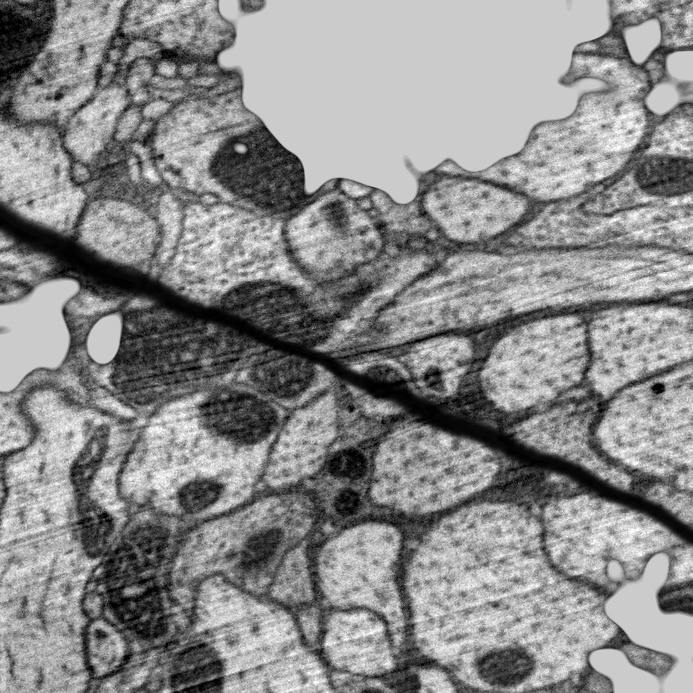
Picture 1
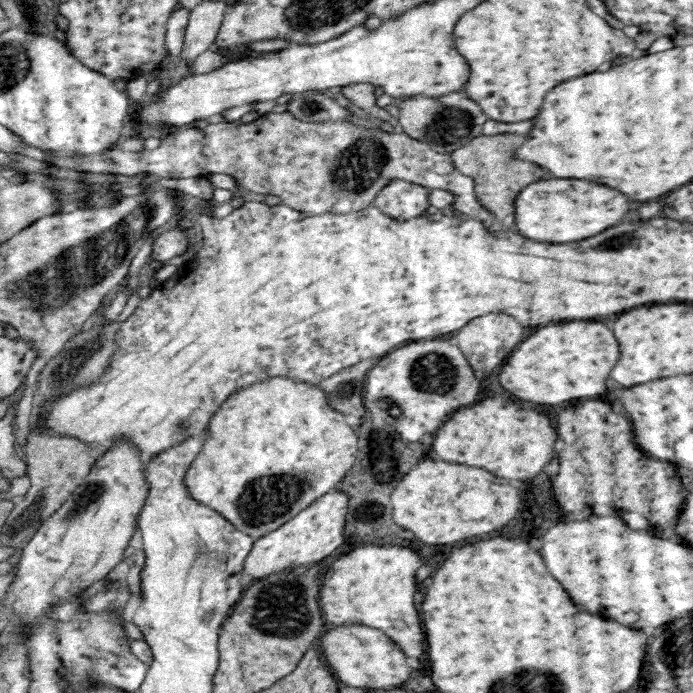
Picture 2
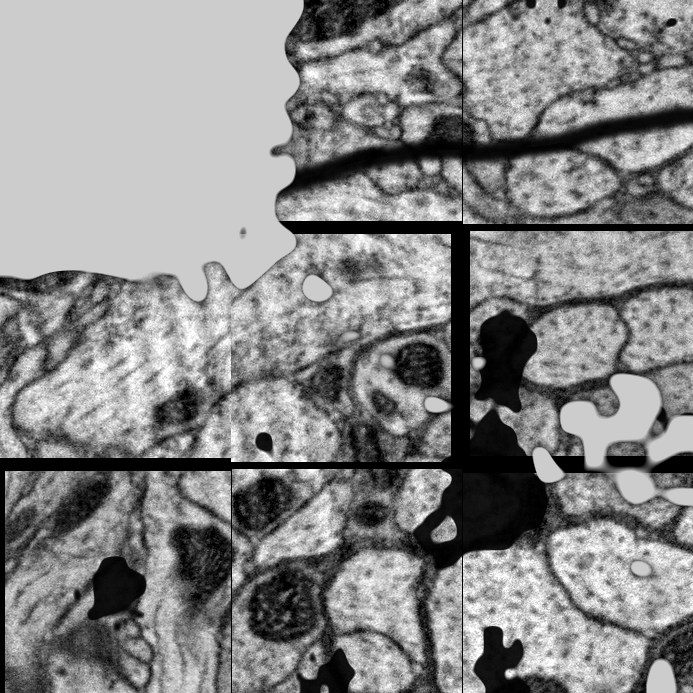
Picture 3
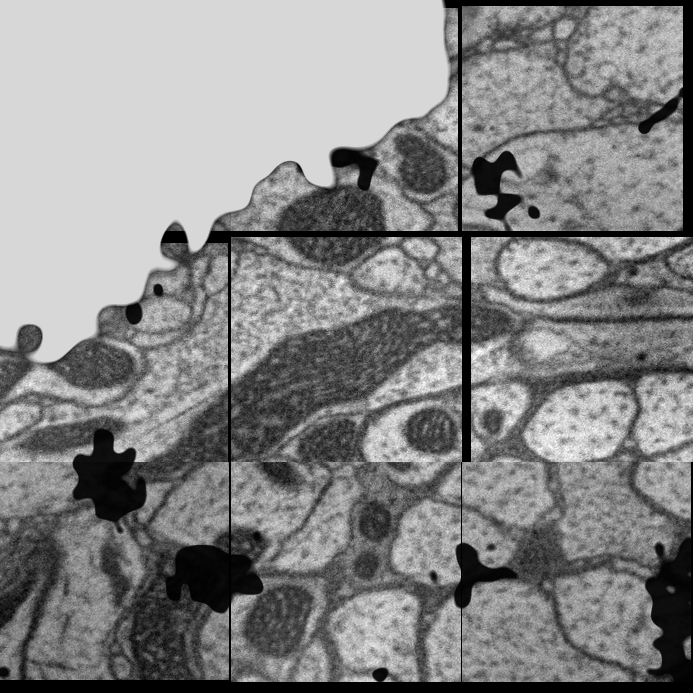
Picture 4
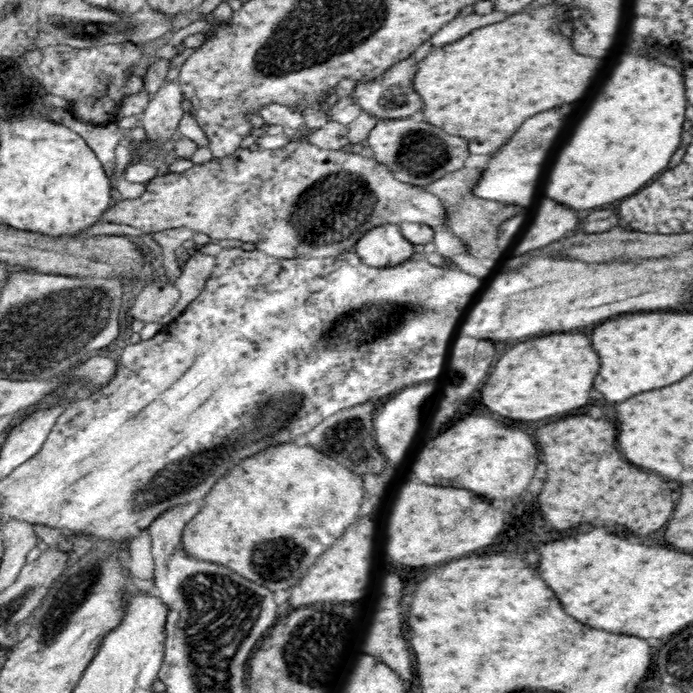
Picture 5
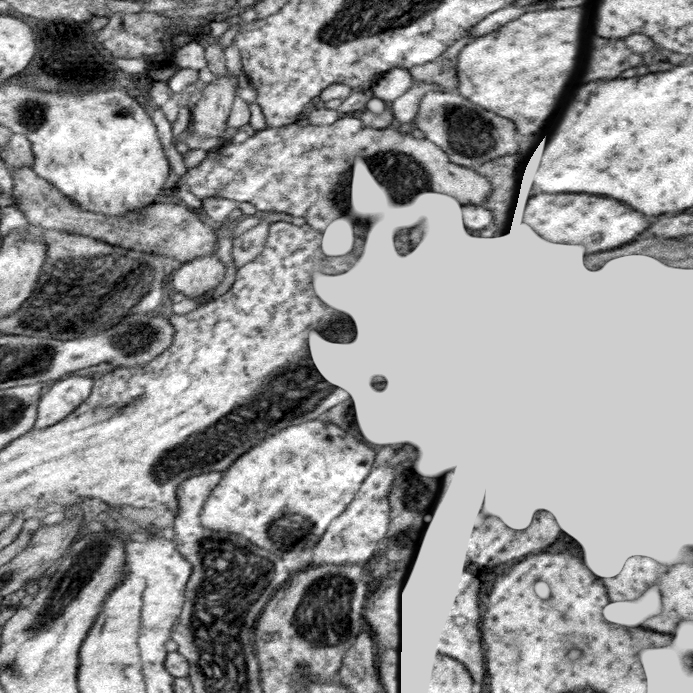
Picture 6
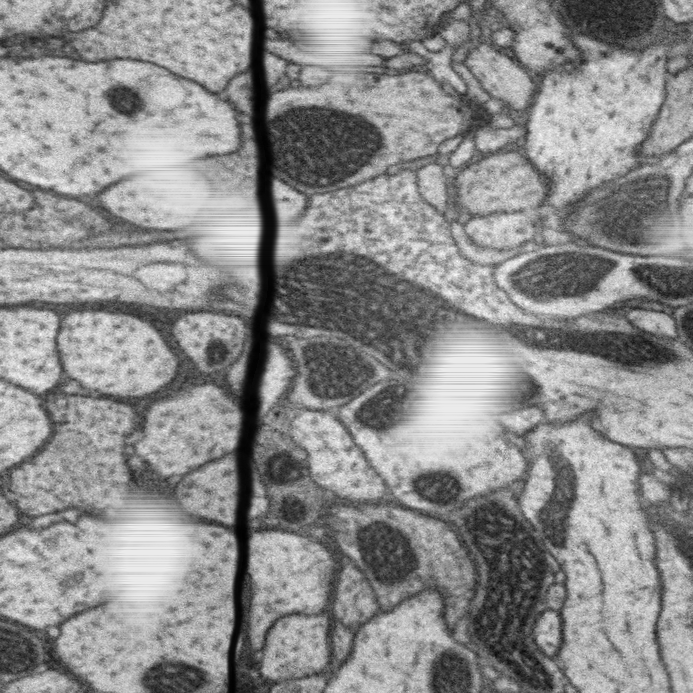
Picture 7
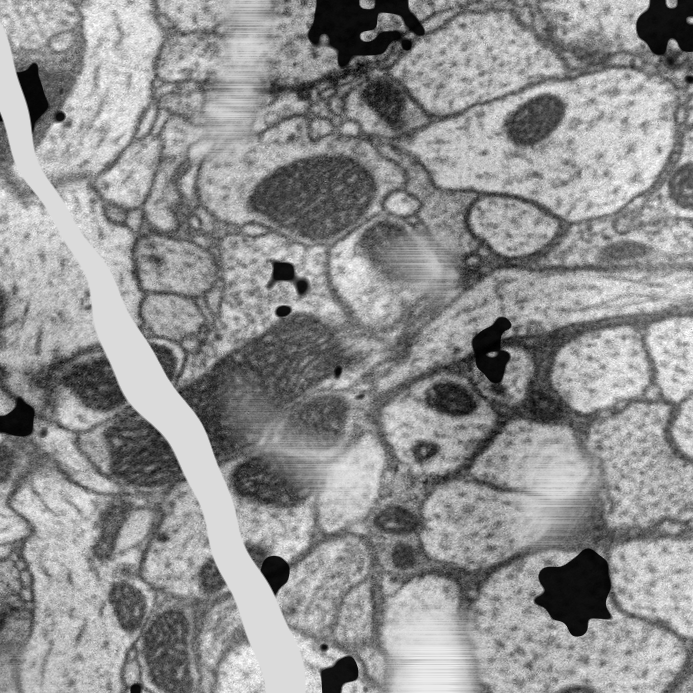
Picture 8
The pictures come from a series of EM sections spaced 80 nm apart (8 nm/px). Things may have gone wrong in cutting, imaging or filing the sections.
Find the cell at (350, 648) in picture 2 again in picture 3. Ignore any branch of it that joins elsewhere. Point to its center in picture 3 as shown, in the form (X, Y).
(369, 663)

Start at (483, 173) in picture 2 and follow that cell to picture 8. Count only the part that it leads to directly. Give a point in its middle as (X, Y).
(444, 214)

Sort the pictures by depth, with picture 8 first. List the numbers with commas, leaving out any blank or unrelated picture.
8, 1, 7, 4, 6, 5, 3, 2

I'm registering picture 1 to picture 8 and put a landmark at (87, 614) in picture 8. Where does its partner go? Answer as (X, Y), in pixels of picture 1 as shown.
(50, 536)

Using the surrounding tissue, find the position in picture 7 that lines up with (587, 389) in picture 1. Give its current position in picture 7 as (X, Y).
(55, 385)

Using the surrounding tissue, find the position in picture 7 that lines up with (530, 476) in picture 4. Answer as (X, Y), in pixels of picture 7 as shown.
(165, 421)

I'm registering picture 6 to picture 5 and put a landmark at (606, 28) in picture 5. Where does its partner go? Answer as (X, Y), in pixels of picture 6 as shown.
(632, 7)

